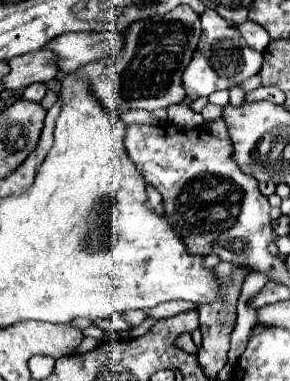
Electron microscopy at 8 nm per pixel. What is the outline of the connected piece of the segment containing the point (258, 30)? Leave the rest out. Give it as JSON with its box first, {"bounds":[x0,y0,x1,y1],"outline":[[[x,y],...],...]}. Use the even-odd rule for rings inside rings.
{"bounds":[237,21,271,53],"outline":[[[247,21],[247,23],[239,25],[237,29],[239,29],[239,33],[243,35],[243,39],[247,41],[247,45],[249,45],[249,47],[253,47],[255,51],[261,51],[261,53],[267,49],[267,45],[269,45],[271,37],[267,37],[267,31],[265,31],[259,23]]]}

